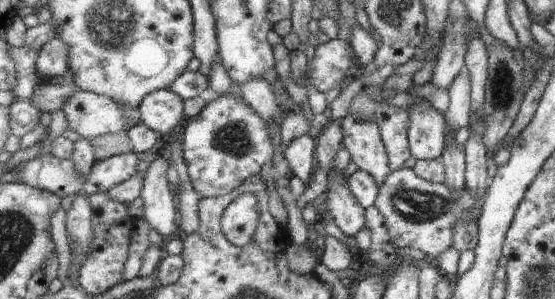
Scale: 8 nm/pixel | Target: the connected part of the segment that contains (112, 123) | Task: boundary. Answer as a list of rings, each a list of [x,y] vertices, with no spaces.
[[[79,90],[67,98],[62,110],[69,128],[89,139],[131,129],[123,116],[123,104],[109,96]]]

